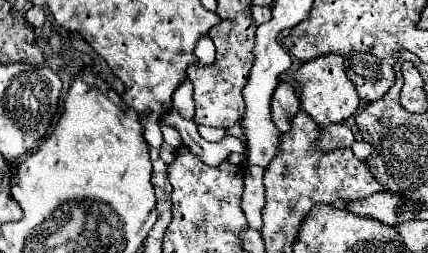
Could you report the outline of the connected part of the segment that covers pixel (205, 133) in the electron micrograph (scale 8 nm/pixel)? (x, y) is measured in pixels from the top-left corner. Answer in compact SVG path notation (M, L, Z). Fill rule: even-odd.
M198 125L198 132L208 142L219 142L227 135L224 128L212 128L203 125Z

